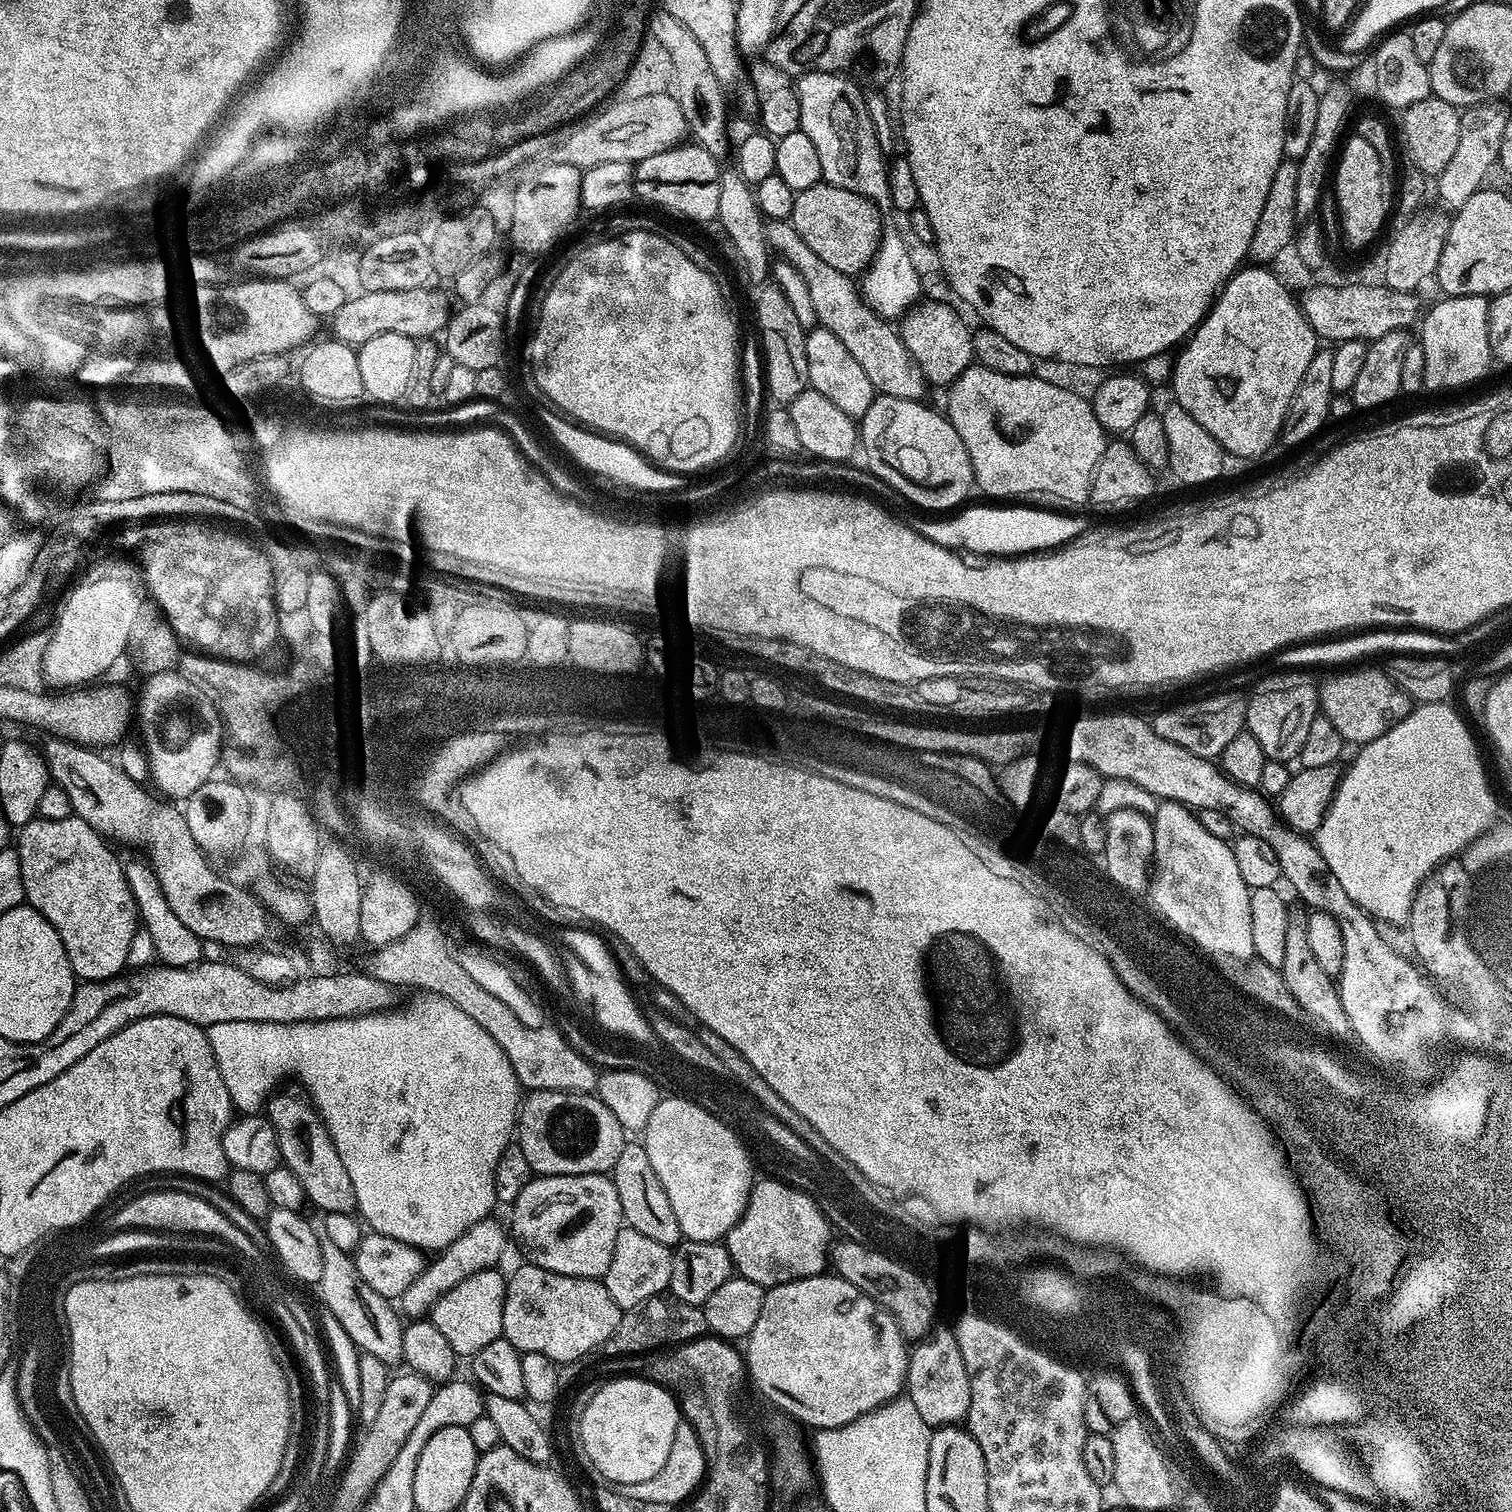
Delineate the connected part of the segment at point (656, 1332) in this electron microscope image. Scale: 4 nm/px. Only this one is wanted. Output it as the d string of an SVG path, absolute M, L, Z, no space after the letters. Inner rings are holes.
M668 1294L650 1298L638 1308L625 1311L610 1338L602 1345L603 1355L608 1358L623 1358L637 1354L651 1354L657 1350L699 1340L708 1332L708 1323L703 1307L687 1304Z

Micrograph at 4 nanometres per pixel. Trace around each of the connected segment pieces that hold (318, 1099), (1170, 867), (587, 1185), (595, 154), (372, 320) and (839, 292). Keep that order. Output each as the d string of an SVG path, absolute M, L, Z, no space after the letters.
M424 994L419 998L421 1000L413 1008L404 1008L401 1012L385 1010L365 1016L342 1016L339 1020L303 1020L297 1024L220 1022L209 1025L206 1031L214 1050L214 1058L218 1062L218 1070L222 1074L222 1082L226 1082L226 1090L230 1090L232 1107L237 1113L259 1113L277 1091L276 1080L282 1079L287 1072L296 1072L297 1078L305 1084L303 1087L317 1112L324 1119L324 1125L338 1150L338 1158L342 1158L342 1166L346 1166L346 1174L350 1174L350 1182L354 1182L356 1207L363 1223L371 1231L398 1238L398 1242L406 1242L425 1254L439 1254L446 1246L450 1246L450 1242L466 1234L466 1230L470 1230L474 1222L489 1219L491 1212L488 1211L497 1207L494 1170L498 1166L498 1158L502 1158L502 1150L513 1143L518 1109L522 1103L522 1089L514 1074L514 1066L510 1066L510 1058L506 1058L502 1046L498 1046L498 1042L494 1042L494 1038L490 1038L490 1034L486 1034L486 1030L482 1030L482 1026L478 1026L474 1018L470 1018L470 1014L458 1010L454 1002L441 996Z
M1162 800L1156 811L1150 816L1154 830L1154 867L1150 872L1150 901L1156 912L1167 912L1172 921L1194 938L1204 948L1214 953L1235 954L1237 957L1251 957L1256 946L1252 938L1250 910L1248 912L1248 896L1250 890L1246 882L1242 882L1242 874L1238 874L1238 864L1234 862L1232 845L1222 838L1214 838L1198 819L1193 809L1173 800Z
M604 1174L536 1176L510 1206L510 1232L528 1251L527 1259L554 1274L600 1280L610 1270L614 1242L624 1224L614 1182Z
M654 90L648 96L624 98L621 101L621 104L606 109L597 120L592 120L589 124L583 123L580 127L577 127L574 130L577 130L577 132L572 133L562 145L559 143L556 147L553 147L550 152L551 163L569 164L579 170L587 170L606 162L626 162L635 165L654 154L662 154L668 148L675 148L689 139L689 129L682 126L684 111L680 108L675 95L667 96Z
M423 287L414 290L384 290L376 288L372 292L353 295L342 310L331 313L331 335L343 344L362 346L370 342L370 338L378 338L378 334L406 334L412 339L430 336L443 331L452 316L450 302L445 294Z
M769 219L766 229L769 245L776 252L780 251L779 255L790 261L802 274L802 278L806 278L806 286L810 289L810 298L814 301L819 325L842 338L842 344L846 346L846 350L850 350L850 354L854 354L858 366L866 370L866 378L870 378L877 393L881 396L923 401L924 395L930 391L930 385L924 379L922 370L912 360L912 353L904 345L904 338L899 331L864 300L857 281L842 270L836 270L829 263L822 262L787 219Z

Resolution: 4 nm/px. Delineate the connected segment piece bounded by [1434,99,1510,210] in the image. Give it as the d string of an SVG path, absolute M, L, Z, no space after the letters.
M1503 99L1489 100L1486 104L1476 104L1472 108L1460 112L1461 129L1458 135L1458 146L1454 156L1447 163L1440 175L1435 177L1436 192L1440 200L1449 210L1460 208L1475 192L1485 187L1488 171L1497 167L1502 146L1502 130L1506 130L1506 122L1510 112Z

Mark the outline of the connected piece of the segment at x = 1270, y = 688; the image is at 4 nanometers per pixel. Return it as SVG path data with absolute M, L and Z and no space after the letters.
M1280 670L1277 676L1268 676L1256 688L1253 696L1247 697L1248 709L1244 723L1246 730L1257 739L1269 760L1292 762L1300 756L1302 735L1298 734L1318 715L1318 688L1300 670Z

